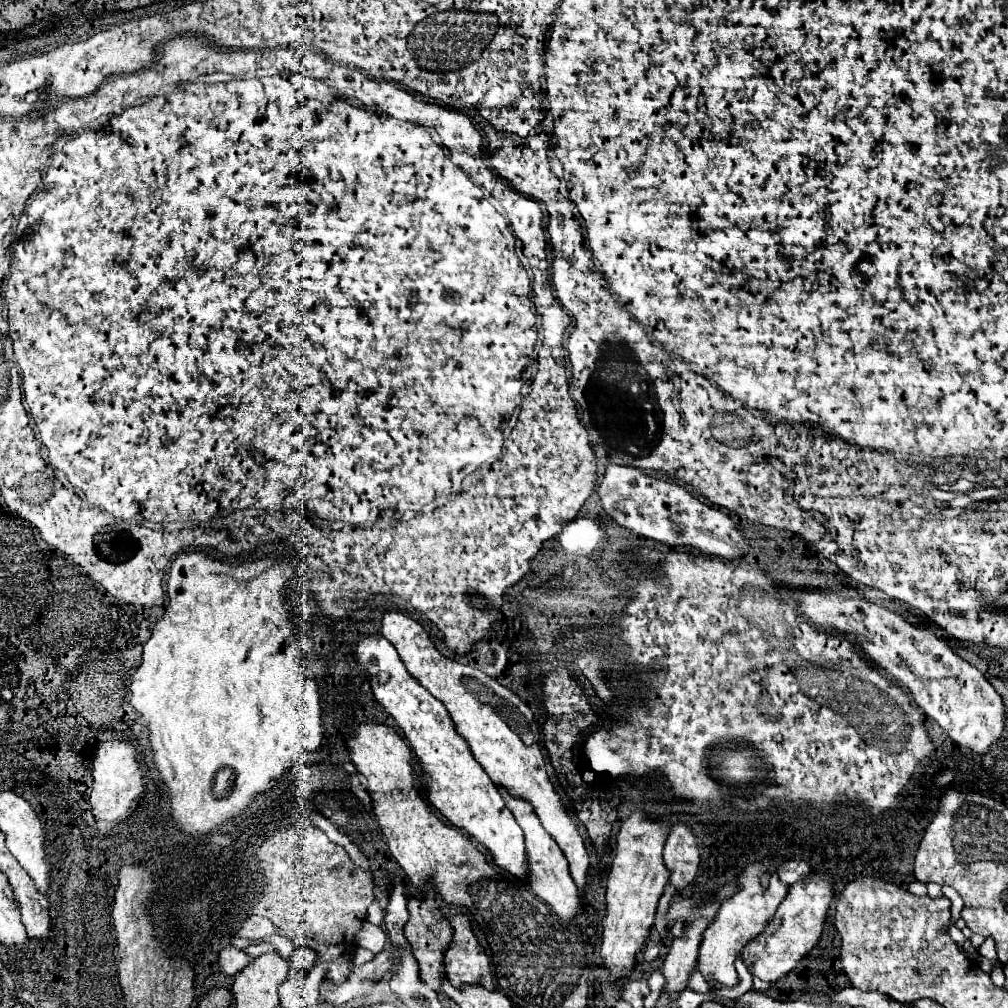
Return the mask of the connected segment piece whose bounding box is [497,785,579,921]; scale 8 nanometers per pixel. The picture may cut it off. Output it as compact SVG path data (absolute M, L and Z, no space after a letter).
M497 785L501 797L505 799L509 811L513 813L513 817L517 819L519 827L523 829L525 833L525 853L527 853L527 877L525 881L529 883L531 891L541 899L545 901L563 921L571 921L577 911L579 911L579 895L577 895L577 885L569 873L569 865L567 865L567 859L563 857L563 851L559 849L559 845L553 841L553 837L543 829L539 817L535 817L535 811L531 809L531 803L511 795L505 787Z

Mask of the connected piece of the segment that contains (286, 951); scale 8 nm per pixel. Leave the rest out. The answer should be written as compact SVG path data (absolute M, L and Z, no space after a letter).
M269 936L262 939L262 942L270 943L271 945L273 945L283 959L287 959L294 951L292 942L286 937Z

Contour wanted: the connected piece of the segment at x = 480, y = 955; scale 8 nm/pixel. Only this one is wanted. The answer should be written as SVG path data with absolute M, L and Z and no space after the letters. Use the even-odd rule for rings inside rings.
M457 913L451 917L453 939L445 953L445 973L453 987L461 983L481 983L487 989L493 987L491 961L473 933L473 925L467 915Z

